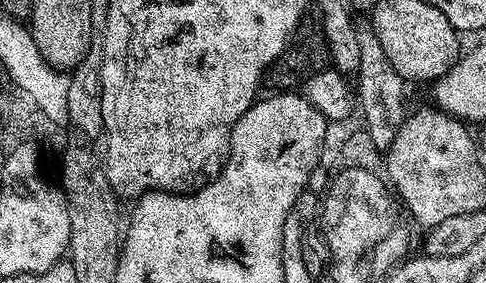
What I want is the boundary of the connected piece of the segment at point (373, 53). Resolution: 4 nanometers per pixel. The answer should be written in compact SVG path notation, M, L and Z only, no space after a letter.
M369 28L359 30L361 40L361 64L357 81L359 81L359 92L357 88L357 106L363 109L362 125L369 132L373 144L377 148L386 151L393 144L397 132L401 128L404 118L409 113L409 107L403 103L403 89L405 83L403 77L389 64L389 56L385 56L385 48L381 48L381 40Z

